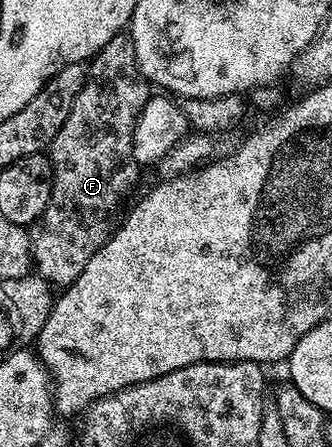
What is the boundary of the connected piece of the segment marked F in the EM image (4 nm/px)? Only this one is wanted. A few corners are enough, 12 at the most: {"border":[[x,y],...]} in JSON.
{"border":[[121,31],[50,146],[35,272],[70,286],[142,169],[150,83]]}

